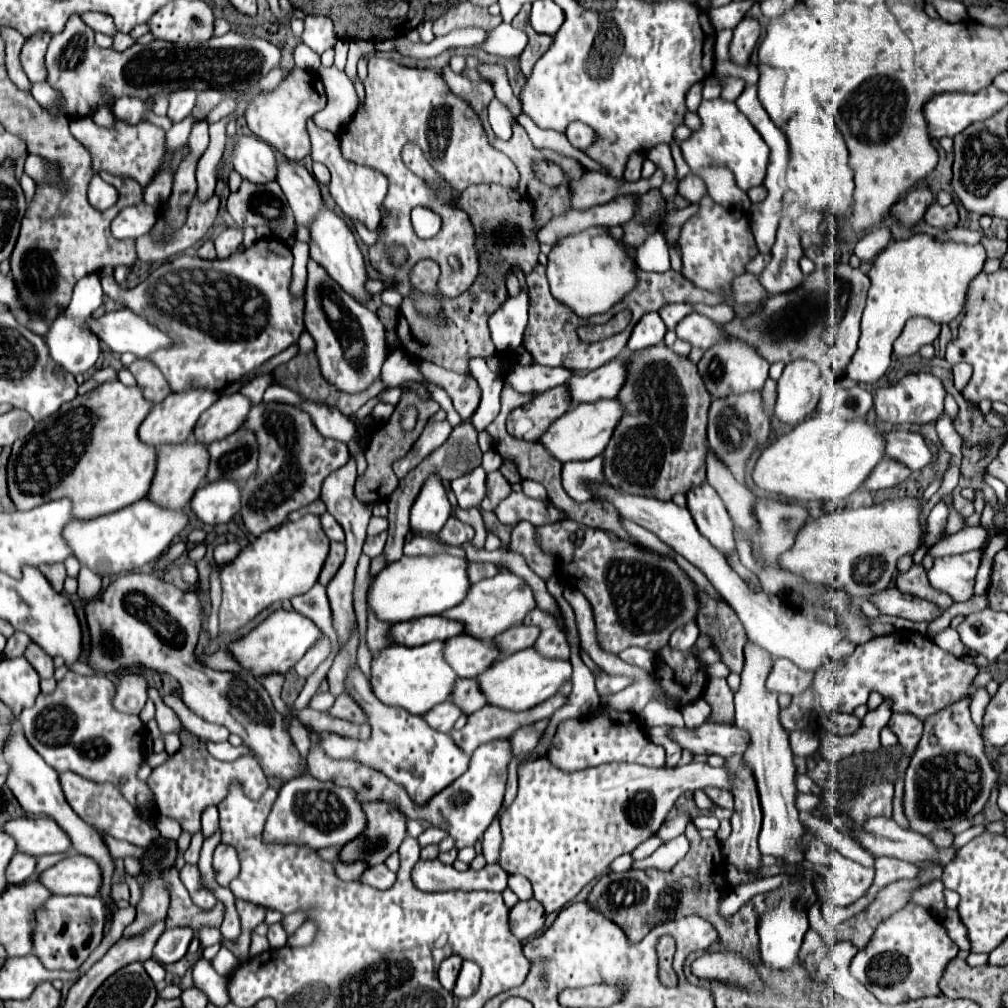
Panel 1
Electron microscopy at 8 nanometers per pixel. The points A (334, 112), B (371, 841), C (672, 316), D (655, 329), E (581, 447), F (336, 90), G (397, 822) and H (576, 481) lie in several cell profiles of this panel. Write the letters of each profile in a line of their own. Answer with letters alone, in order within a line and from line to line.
A F
B G
C
D
E
H

